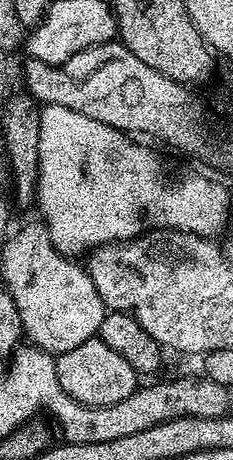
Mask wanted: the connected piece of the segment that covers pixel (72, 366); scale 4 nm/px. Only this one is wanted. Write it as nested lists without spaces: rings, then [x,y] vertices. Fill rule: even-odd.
[[[97,337],[57,356],[54,364],[56,377],[60,377],[60,389],[86,407],[111,407],[124,401],[124,397],[131,395],[140,386],[140,376],[132,369],[132,365],[128,365],[120,353],[108,349],[108,345],[104,345],[104,341]]]

